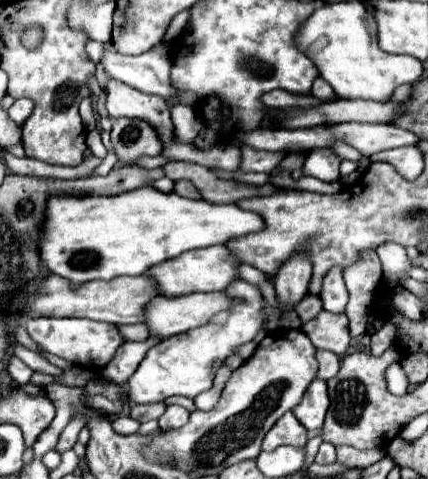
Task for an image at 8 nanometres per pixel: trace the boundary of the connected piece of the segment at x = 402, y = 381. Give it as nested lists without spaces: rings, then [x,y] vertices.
[[[398,362],[390,364],[388,374],[386,374],[386,382],[388,382],[388,388],[392,390],[392,394],[406,394],[408,392],[408,378]]]

